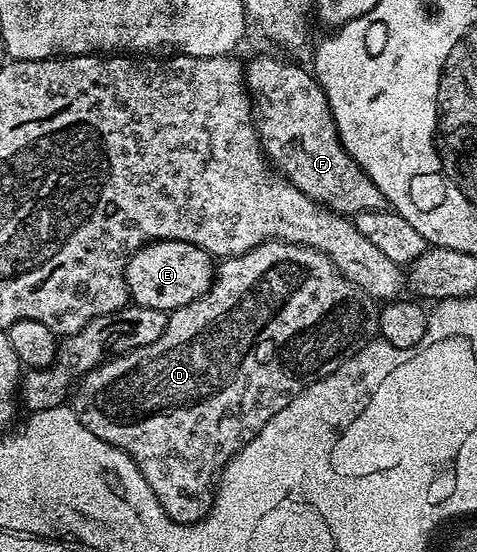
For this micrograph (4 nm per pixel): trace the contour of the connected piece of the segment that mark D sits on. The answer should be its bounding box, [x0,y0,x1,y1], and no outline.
[70,240,381,524]

